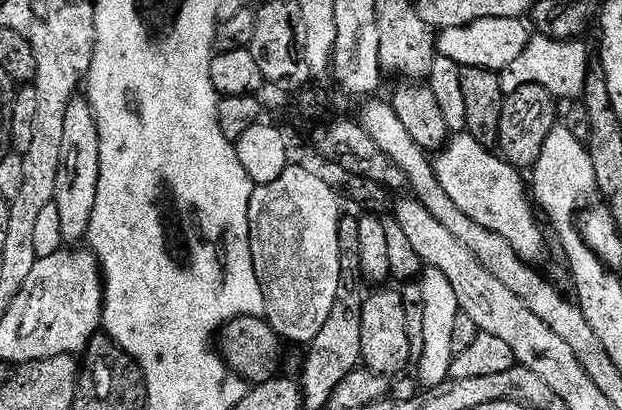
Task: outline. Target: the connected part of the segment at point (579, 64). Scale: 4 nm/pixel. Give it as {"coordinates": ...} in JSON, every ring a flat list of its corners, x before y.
{"coordinates":[[534,34,518,60,511,61,511,65,500,72,503,93,510,95,515,93,515,89,523,89,523,85,543,85,543,89,550,91,558,100,580,100,585,94,585,82,591,66,589,51,583,44,581,41,548,39,545,35]]}

